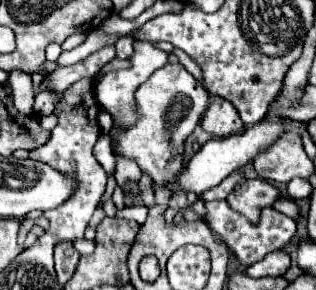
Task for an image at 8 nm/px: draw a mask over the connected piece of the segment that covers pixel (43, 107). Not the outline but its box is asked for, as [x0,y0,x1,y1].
[34,92,56,116]

